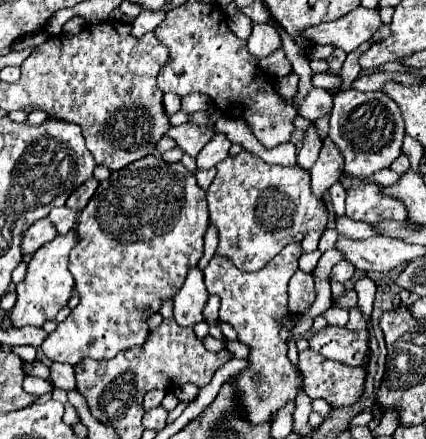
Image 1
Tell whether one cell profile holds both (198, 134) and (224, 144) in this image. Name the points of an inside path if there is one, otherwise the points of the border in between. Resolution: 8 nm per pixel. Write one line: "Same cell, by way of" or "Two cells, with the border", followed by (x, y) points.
Two cells, with the border (196, 158), (198, 153), (209, 143), (209, 140), (216, 136), (216, 133)

